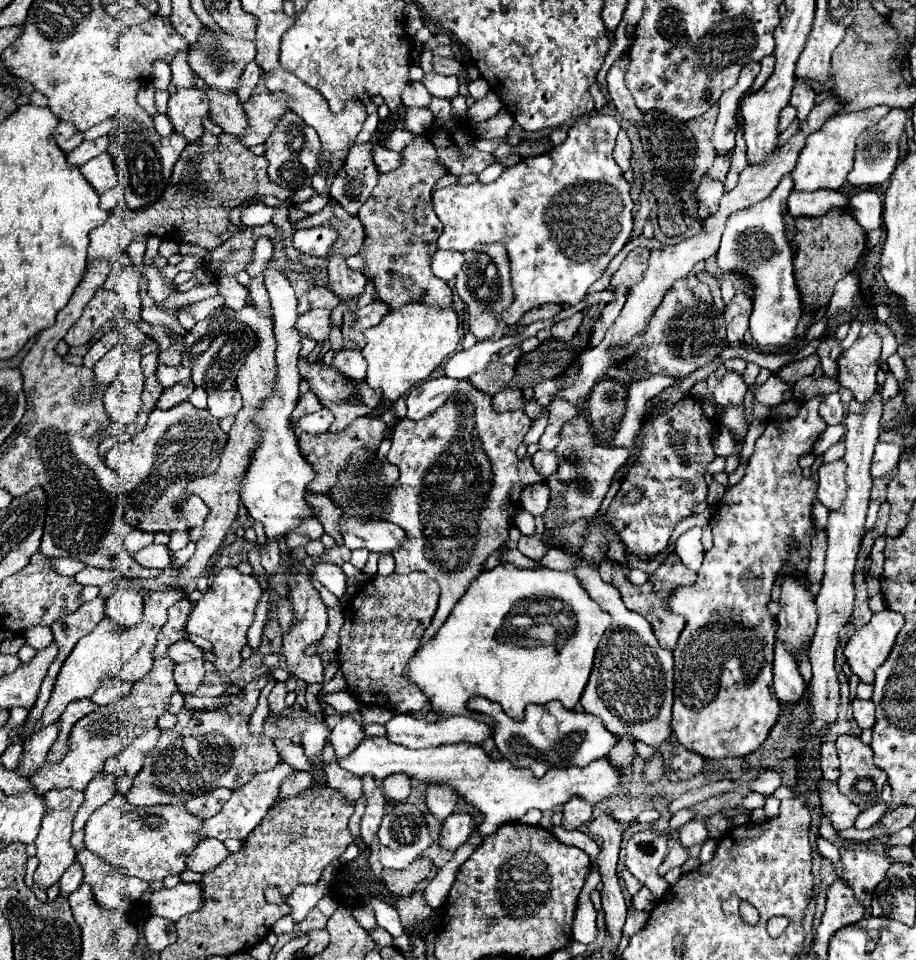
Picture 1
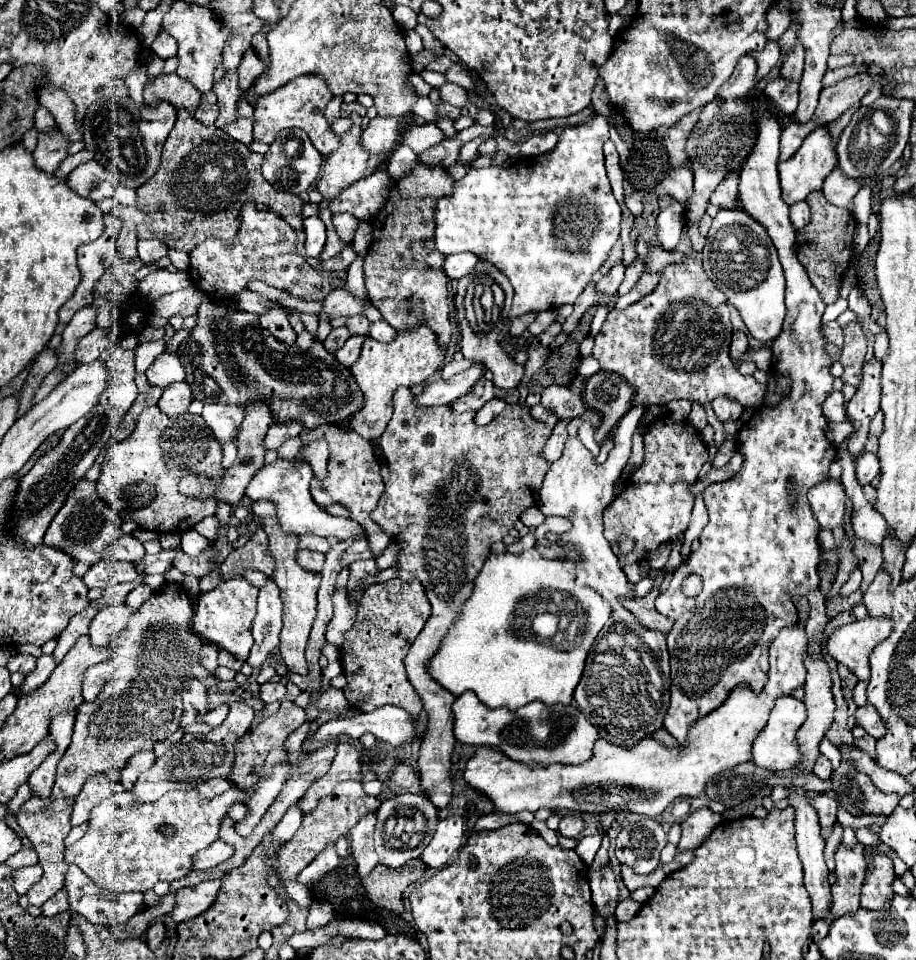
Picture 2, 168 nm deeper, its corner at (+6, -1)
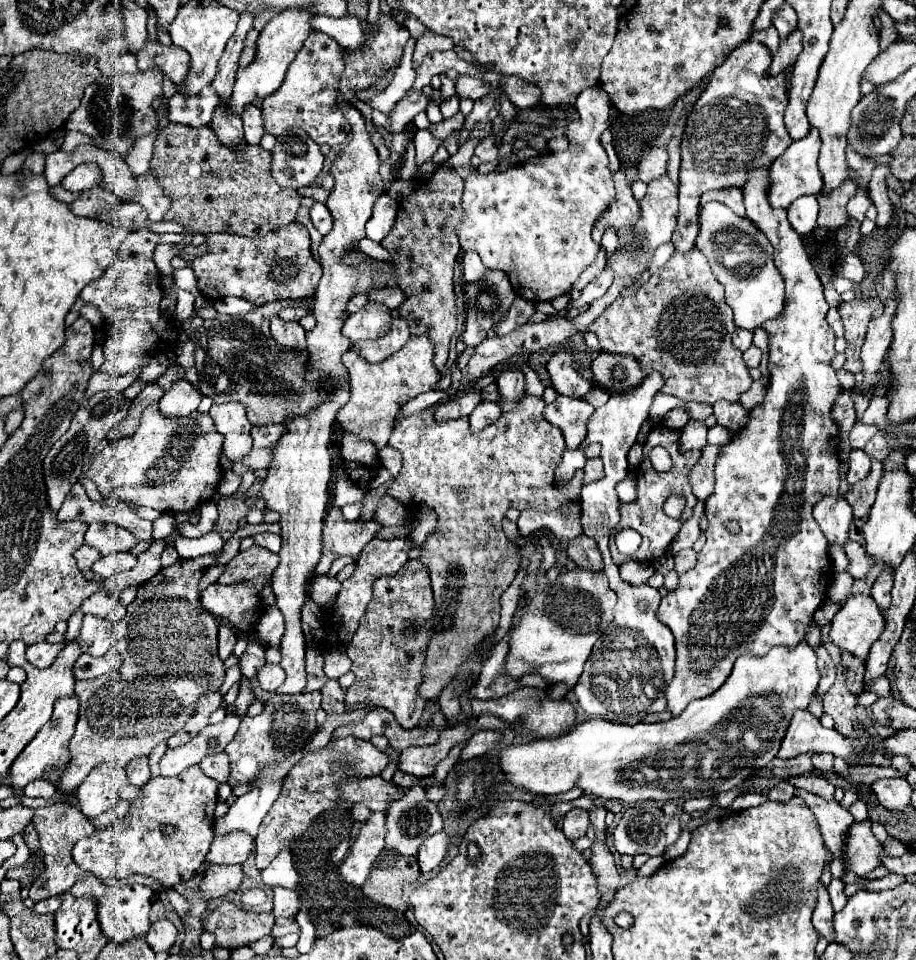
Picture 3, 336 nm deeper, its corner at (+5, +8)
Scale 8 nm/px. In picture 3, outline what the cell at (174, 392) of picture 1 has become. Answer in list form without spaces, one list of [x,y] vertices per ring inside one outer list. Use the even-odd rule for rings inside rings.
[[[181,379],[165,391],[165,395],[159,401],[159,409],[165,417],[187,417],[193,411],[197,411],[199,403],[201,393],[187,379]]]

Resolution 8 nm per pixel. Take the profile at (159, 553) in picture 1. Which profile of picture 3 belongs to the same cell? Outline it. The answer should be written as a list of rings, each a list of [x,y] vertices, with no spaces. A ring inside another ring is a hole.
[[[97,521],[97,523],[89,525],[89,529],[85,533],[85,543],[97,547],[101,555],[107,555],[107,553],[129,551],[137,543],[137,539],[133,533],[125,531],[119,525]]]

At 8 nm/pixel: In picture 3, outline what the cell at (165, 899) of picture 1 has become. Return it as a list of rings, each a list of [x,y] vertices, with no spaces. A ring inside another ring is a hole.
[[[209,865],[201,883],[203,897],[207,901],[225,897],[227,893],[239,889],[239,885],[243,883],[243,877],[245,875],[241,865]]]

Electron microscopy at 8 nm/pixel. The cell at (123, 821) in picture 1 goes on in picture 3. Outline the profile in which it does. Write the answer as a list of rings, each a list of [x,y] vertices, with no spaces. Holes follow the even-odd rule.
[[[199,765],[187,767],[175,777],[157,777],[143,787],[143,795],[131,803],[131,825],[125,831],[109,825],[75,843],[75,863],[97,877],[127,879],[129,875],[147,875],[167,887],[189,881],[205,861],[213,841],[213,821],[217,803],[217,781],[207,777]]]

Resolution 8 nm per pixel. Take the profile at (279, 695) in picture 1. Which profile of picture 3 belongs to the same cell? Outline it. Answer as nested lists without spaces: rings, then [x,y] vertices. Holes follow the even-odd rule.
[[[265,663],[263,669],[259,669],[257,679],[259,679],[259,683],[261,683],[261,687],[265,691],[275,691],[285,681],[285,673],[283,673],[281,665],[269,665],[269,663]]]

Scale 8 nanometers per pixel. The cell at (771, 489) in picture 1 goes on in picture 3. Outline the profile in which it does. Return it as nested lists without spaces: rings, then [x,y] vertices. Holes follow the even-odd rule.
[[[767,169],[751,171],[747,185],[743,187],[743,197],[747,217],[773,245],[775,267],[785,279],[785,305],[779,317],[763,323],[763,329],[769,335],[767,367],[771,375],[765,399],[751,409],[747,427],[719,451],[719,461],[715,465],[715,493],[705,501],[705,513],[709,519],[705,547],[697,553],[697,565],[679,575],[677,591],[663,597],[657,609],[657,619],[671,629],[677,645],[677,667],[665,693],[671,715],[679,715],[693,699],[715,693],[725,683],[741,653],[753,651],[755,655],[765,655],[779,643],[787,643],[789,649],[799,645],[807,635],[813,613],[823,603],[831,573],[827,539],[813,519],[813,505],[821,497],[839,495],[839,427],[831,419],[831,407],[841,391],[831,367],[831,359],[835,357],[835,333],[825,321],[829,305],[801,237],[787,221],[787,211],[773,209],[767,203],[767,177]],[[729,519],[739,521],[741,533],[729,533],[725,529],[725,521]]]

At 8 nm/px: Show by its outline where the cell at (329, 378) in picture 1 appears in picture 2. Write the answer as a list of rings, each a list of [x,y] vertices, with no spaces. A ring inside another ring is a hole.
[[[206,300],[198,308],[198,322],[180,344],[180,362],[196,400],[238,406],[262,400],[272,408],[276,420],[300,420],[306,428],[344,422],[364,406],[354,376],[324,346],[314,348],[314,354],[286,346],[260,326],[258,314],[230,310],[214,300]]]

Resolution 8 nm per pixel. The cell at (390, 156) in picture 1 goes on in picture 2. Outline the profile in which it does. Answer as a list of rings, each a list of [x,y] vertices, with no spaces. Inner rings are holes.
[[[398,146],[392,152],[392,156],[390,156],[388,164],[386,164],[386,172],[388,172],[390,178],[398,180],[398,178],[406,176],[416,164],[418,164],[418,156],[408,146]]]

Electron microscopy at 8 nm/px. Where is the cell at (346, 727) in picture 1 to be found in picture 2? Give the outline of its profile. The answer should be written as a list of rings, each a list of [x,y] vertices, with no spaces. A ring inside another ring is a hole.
[[[338,744],[334,762],[326,776],[314,782],[314,786],[304,794],[304,798],[298,802],[300,810],[306,814],[308,810],[314,810],[318,800],[334,790],[336,784],[342,780],[360,780],[362,778],[362,764],[360,764],[360,752],[352,744]]]

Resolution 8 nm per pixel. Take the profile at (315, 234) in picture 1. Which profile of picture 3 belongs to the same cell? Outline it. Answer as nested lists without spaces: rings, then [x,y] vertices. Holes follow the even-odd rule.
[[[315,203],[311,207],[311,221],[321,235],[327,235],[327,231],[333,227],[333,217],[325,203]]]

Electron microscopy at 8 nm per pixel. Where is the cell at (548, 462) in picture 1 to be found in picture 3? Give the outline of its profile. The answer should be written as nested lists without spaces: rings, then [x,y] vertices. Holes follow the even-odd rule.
[[[557,395],[557,399],[545,405],[543,417],[557,425],[563,431],[565,445],[569,449],[577,449],[587,435],[587,421],[595,409],[583,399],[571,399],[565,395]]]

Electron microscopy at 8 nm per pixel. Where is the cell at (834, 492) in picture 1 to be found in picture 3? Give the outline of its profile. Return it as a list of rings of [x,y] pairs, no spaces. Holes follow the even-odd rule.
[[[823,497],[813,509],[815,521],[819,523],[829,545],[843,547],[849,539],[849,525],[853,521],[851,505],[843,497]]]

